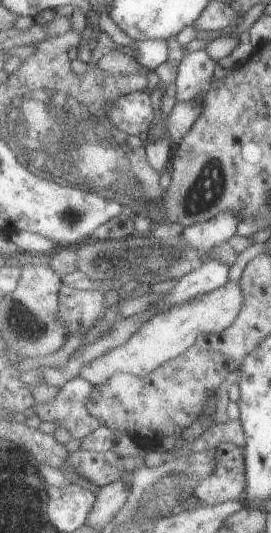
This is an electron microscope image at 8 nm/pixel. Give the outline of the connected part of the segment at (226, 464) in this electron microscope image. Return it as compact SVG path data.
M232 441L218 445L222 461L212 477L204 479L196 491L201 501L217 506L229 501L244 501L248 495L246 453L242 445Z

